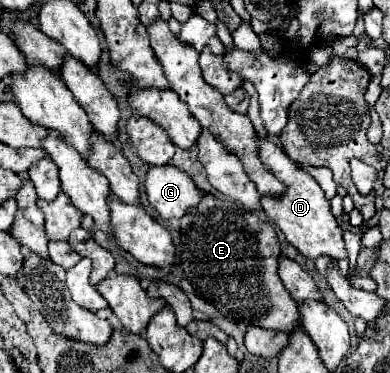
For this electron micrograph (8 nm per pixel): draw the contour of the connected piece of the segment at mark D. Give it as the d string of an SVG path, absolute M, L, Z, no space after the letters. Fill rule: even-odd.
M258 136L258 156L262 160L262 164L266 168L270 168L270 172L286 186L286 192L282 192L280 196L262 196L262 208L266 212L266 216L272 220L272 224L276 224L286 240L304 256L308 258L316 258L316 256L330 256L330 258L346 258L348 252L344 248L344 240L342 240L342 228L338 226L334 214L330 212L330 202L324 196L324 190L318 186L318 182L304 172L302 168L298 168L284 152L280 144L274 144L268 140L268 136Z

